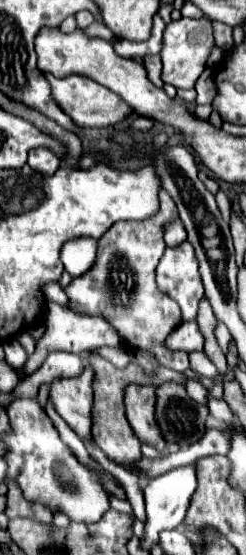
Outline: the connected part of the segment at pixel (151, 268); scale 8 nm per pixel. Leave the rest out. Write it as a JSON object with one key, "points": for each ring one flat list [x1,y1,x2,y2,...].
{"points":[[159,191,159,211,143,221,117,221,111,229,99,237,99,251,95,267,79,277,65,289,71,299,71,309,81,315,105,317,125,339,131,349,151,351,163,367,175,371,189,369,189,357,183,351,169,351,163,347,167,335,183,323,179,307,169,295,161,293,155,283,155,269,165,251,163,225,177,217,177,207,167,191]]}

